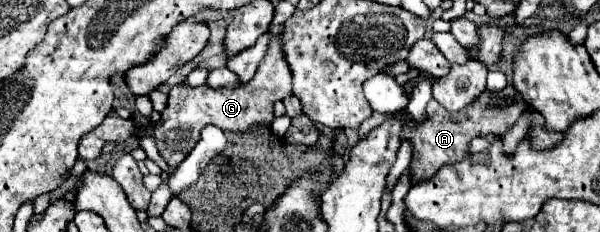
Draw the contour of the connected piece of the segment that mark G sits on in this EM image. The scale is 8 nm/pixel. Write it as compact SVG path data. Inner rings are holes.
M276 34L272 38L272 46L268 48L268 58L264 58L260 70L246 86L240 88L224 86L212 90L208 86L190 88L186 84L176 84L172 90L172 98L166 110L162 112L162 128L160 124L156 124L152 128L152 136L156 138L160 156L166 160L166 164L176 168L190 154L192 146L198 142L200 126L212 124L222 130L244 132L254 124L270 124L274 118L274 108L272 108L274 102L284 100L288 96L292 96L292 72L286 62L282 36Z

